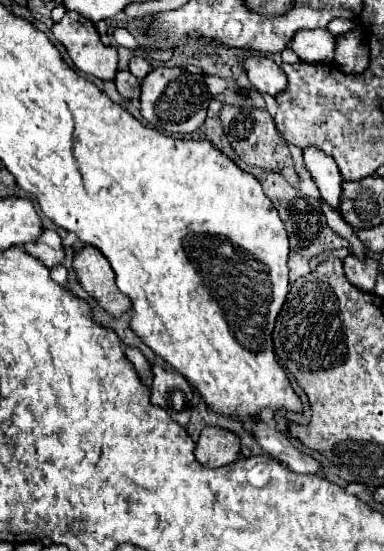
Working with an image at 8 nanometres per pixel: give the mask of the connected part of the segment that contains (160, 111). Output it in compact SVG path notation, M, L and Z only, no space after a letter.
M155 67L141 83L141 115L155 129L175 135L197 131L209 107L211 95L201 75L193 75L183 67Z

